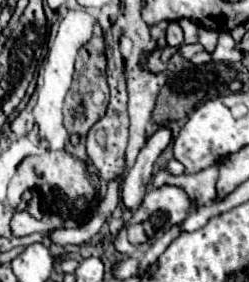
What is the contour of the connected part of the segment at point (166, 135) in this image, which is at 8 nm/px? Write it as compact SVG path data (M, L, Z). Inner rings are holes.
M159 126L159 130L141 148L135 166L127 170L125 180L121 182L121 202L125 204L125 208L129 210L139 208L139 202L143 202L147 184L153 176L153 164L159 158L159 154L167 148L169 142L171 142L169 126Z

